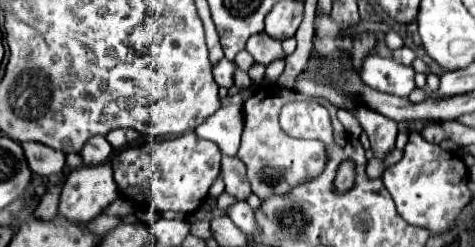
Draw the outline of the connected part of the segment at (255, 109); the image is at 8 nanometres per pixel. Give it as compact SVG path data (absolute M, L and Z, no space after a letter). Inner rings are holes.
M272 86L258 88L246 102L244 102L244 132L242 132L242 144L238 150L238 156L246 160L248 168L248 182L252 186L252 192L258 194L258 198L270 198L290 192L294 184L300 184L304 180L310 180L322 172L324 164L324 150L318 152L312 150L312 156L302 156L302 140L296 140L288 134L284 134L279 124L279 114L283 99L270 94ZM270 146L276 146L276 154L270 154Z

